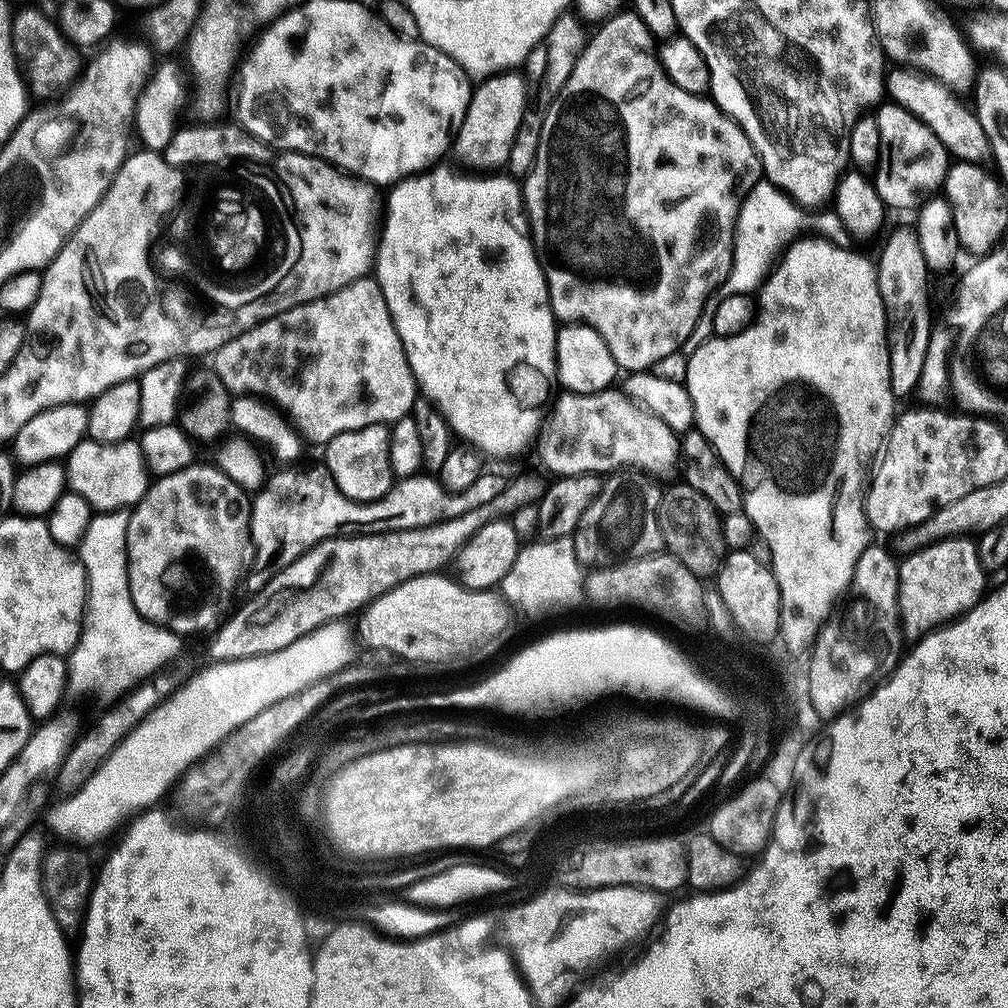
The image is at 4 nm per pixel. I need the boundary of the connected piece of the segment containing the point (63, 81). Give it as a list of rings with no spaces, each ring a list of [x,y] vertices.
[[[24,8],[12,18],[12,52],[16,55],[16,67],[22,77],[27,95],[36,102],[48,102],[76,83],[82,71],[82,59],[59,29],[36,8]]]

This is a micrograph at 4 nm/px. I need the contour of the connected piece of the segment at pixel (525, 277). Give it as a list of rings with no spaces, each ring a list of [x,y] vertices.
[[[433,166],[415,176],[408,176],[405,180],[398,181],[397,184],[391,185],[390,191],[392,192],[388,196],[388,204],[386,200],[386,215],[382,220],[382,231],[378,236],[378,247],[376,249],[376,258],[374,261],[374,278],[380,283],[380,289],[382,294],[386,298],[386,306],[390,310],[390,318],[394,322],[394,326],[398,330],[398,338],[402,338],[402,346],[406,350],[406,358],[408,359],[408,365],[414,378],[416,379],[416,387],[422,393],[423,399],[427,400],[437,412],[440,413],[441,418],[448,424],[449,429],[457,437],[461,436],[465,445],[471,446],[477,453],[488,456],[516,456],[519,452],[524,452],[528,448],[528,443],[532,444],[537,439],[538,433],[542,428],[542,421],[546,416],[546,405],[549,403],[550,397],[548,395],[552,392],[552,384],[554,388],[554,381],[556,380],[556,333],[558,331],[558,321],[555,316],[552,315],[552,304],[548,301],[548,287],[546,286],[546,278],[542,274],[540,269],[540,263],[536,257],[535,250],[532,249],[532,241],[523,231],[520,232],[512,225],[512,220],[508,217],[508,203],[511,200],[519,201],[522,196],[522,188],[519,183],[511,175],[508,174],[484,174],[479,180],[479,175],[476,174],[464,174],[468,176],[455,176],[448,168],[440,168],[444,166]]]

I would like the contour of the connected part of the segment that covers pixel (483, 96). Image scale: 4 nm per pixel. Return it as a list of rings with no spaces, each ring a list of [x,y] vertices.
[[[509,70],[499,76],[479,81],[473,87],[470,106],[462,118],[450,149],[451,155],[456,155],[468,167],[465,169],[500,170],[507,165],[510,146],[518,134],[522,114],[526,110],[527,104],[524,103],[530,100],[530,92],[524,89],[524,80],[520,74],[519,71]]]

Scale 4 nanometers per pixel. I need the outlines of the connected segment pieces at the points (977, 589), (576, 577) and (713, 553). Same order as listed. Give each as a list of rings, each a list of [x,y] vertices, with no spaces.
[[[968,538],[940,540],[919,548],[899,561],[900,585],[896,603],[900,606],[903,639],[915,642],[969,612],[986,592],[986,573],[980,565],[976,545]]]
[[[572,537],[540,538],[536,541],[537,544],[525,543],[514,558],[514,566],[510,566],[502,585],[504,599],[515,611],[517,608],[528,616],[552,616],[555,612],[568,612],[585,603],[586,572],[574,554]]]
[[[683,482],[666,488],[661,493],[657,516],[664,548],[669,555],[682,562],[698,578],[710,578],[719,571],[728,552],[723,536],[723,519],[717,507],[701,491]]]

